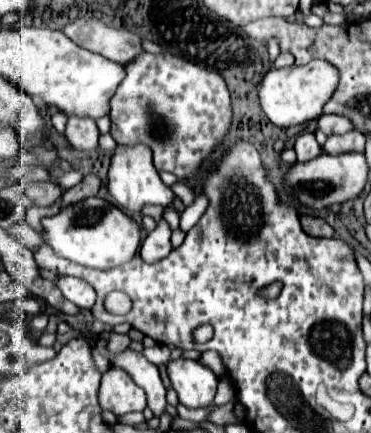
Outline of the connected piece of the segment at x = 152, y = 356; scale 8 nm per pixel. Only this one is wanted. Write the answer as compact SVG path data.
M156 344L154 348L144 348L142 350L142 356L146 360L150 360L152 364L164 364L164 362L168 362L170 348L168 346L162 346L162 344Z

